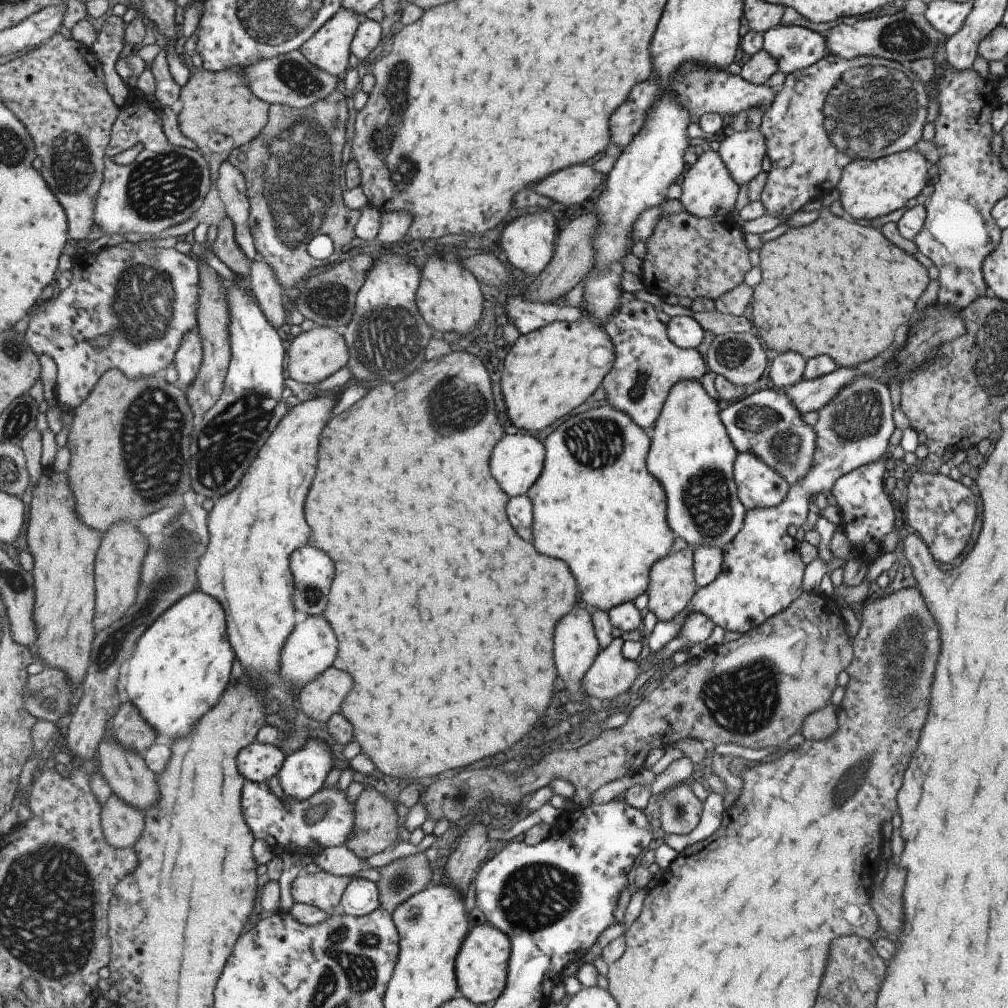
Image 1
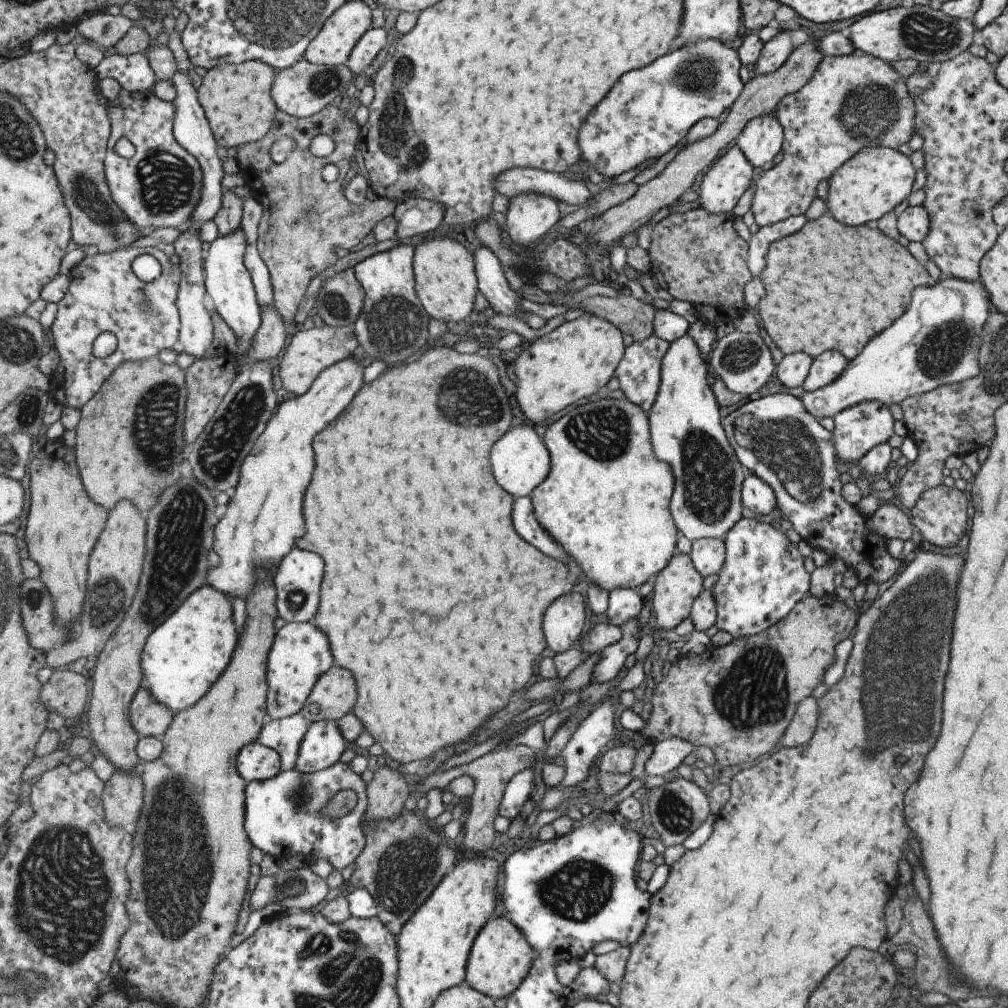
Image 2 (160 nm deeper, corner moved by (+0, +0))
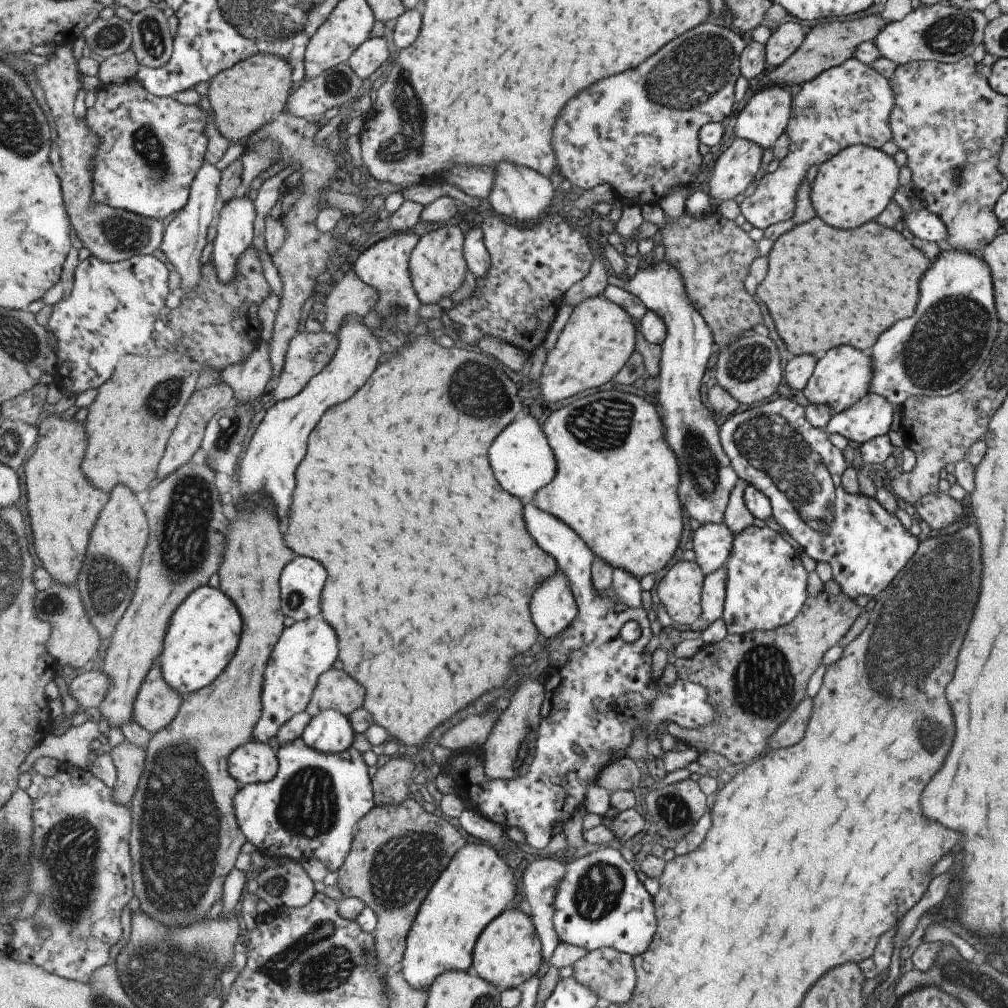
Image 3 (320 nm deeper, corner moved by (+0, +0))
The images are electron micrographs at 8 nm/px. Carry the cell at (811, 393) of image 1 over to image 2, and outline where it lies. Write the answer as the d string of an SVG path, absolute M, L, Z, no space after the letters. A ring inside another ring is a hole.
M941 276L936 283L915 288L903 316L873 340L869 340L869 344L865 344L865 348L848 361L844 371L831 384L804 392L800 396L803 408L816 419L826 416L833 418L838 412L857 403L877 401L885 406L899 405L907 397L916 397L937 387L960 383L977 376L981 335L992 310L985 294L984 286L979 280L968 281L957 277Z

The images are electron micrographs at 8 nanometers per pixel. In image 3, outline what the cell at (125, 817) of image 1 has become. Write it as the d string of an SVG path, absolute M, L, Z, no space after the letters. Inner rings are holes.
M124 740L111 752L113 764L117 770L116 801L129 804L134 799L140 780L146 768L148 749Z

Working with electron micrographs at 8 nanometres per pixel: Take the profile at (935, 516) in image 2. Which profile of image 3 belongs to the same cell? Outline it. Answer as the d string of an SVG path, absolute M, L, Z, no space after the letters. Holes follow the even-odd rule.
M938 490L935 493L921 496L913 505L919 518L933 530L945 528L947 524L957 520L963 508L961 502L953 500L946 492L942 493Z

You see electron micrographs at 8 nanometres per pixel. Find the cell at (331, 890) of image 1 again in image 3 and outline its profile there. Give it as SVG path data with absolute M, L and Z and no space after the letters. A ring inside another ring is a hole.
M302 863L265 867L258 874L258 896L271 910L299 908L309 904L317 894L312 876Z

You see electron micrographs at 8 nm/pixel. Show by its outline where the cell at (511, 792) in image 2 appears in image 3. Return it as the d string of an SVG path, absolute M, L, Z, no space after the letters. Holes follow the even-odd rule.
M532 502L529 504L525 504L525 506L523 506L525 528L527 528L527 532L533 536L533 540L537 542L537 546L539 546L543 552L547 552L549 556L552 556L555 559L557 569L559 569L567 577L570 591L572 592L577 607L575 618L573 618L573 620L569 623L569 626L564 628L561 632L558 632L555 636L545 639L544 642L544 648L547 649L546 656L548 664L548 666L544 668L544 672L548 676L544 678L544 683L542 684L544 697L540 706L540 723L538 724L538 738L535 744L534 758L529 770L521 778L490 779L484 775L484 758L481 748L473 748L473 750L461 750L461 753L458 755L451 752L452 755L447 759L446 768L443 768L442 772L453 780L454 789L456 790L455 795L462 802L465 802L470 810L482 816L486 820L489 820L489 822L492 822L493 824L499 824L499 826L503 829L514 829L524 836L524 842L531 846L531 848L541 850L541 848L545 848L545 846L547 846L547 843L552 838L553 834L557 833L562 828L563 824L565 824L577 811L584 808L586 788L592 783L596 784L596 778L599 772L601 772L607 765L613 764L621 758L625 758L625 748L627 748L627 746L629 746L629 742L633 740L633 734L635 734L635 732L643 730L646 734L646 738L654 735L657 736L655 733L657 732L657 726L663 723L678 724L683 728L706 727L716 720L716 712L714 711L712 702L708 699L706 688L702 687L700 684L691 682L690 680L682 681L681 679L675 679L674 683L669 684L669 686L665 686L661 683L661 681L659 681L660 677L657 680L651 677L651 653L645 652L645 646L647 646L647 642L649 642L651 631L649 630L650 622L645 615L645 611L643 611L643 609L627 609L621 612L614 612L614 603L607 597L599 596L598 590L592 585L592 580L590 579L590 564L593 562L595 556L589 550L589 547L579 538L579 536L577 536L577 534L575 534L575 532L573 532L573 530L571 530L571 528L567 527L562 520L555 518L555 516L550 515L548 512L538 509ZM629 620L633 620L633 622L639 626L640 630L639 637L630 643L624 642L621 637L619 637L619 630L621 630L621 626L623 626L625 622L629 622ZM572 744L577 744L581 747L581 754L573 752L571 749Z

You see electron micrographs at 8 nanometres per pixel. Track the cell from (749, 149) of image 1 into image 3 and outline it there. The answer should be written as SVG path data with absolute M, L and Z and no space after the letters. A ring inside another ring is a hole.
M769 83L755 91L748 99L736 119L733 119L735 137L758 144L762 150L773 146L777 137L784 132L790 117L794 89L789 89L779 83Z

